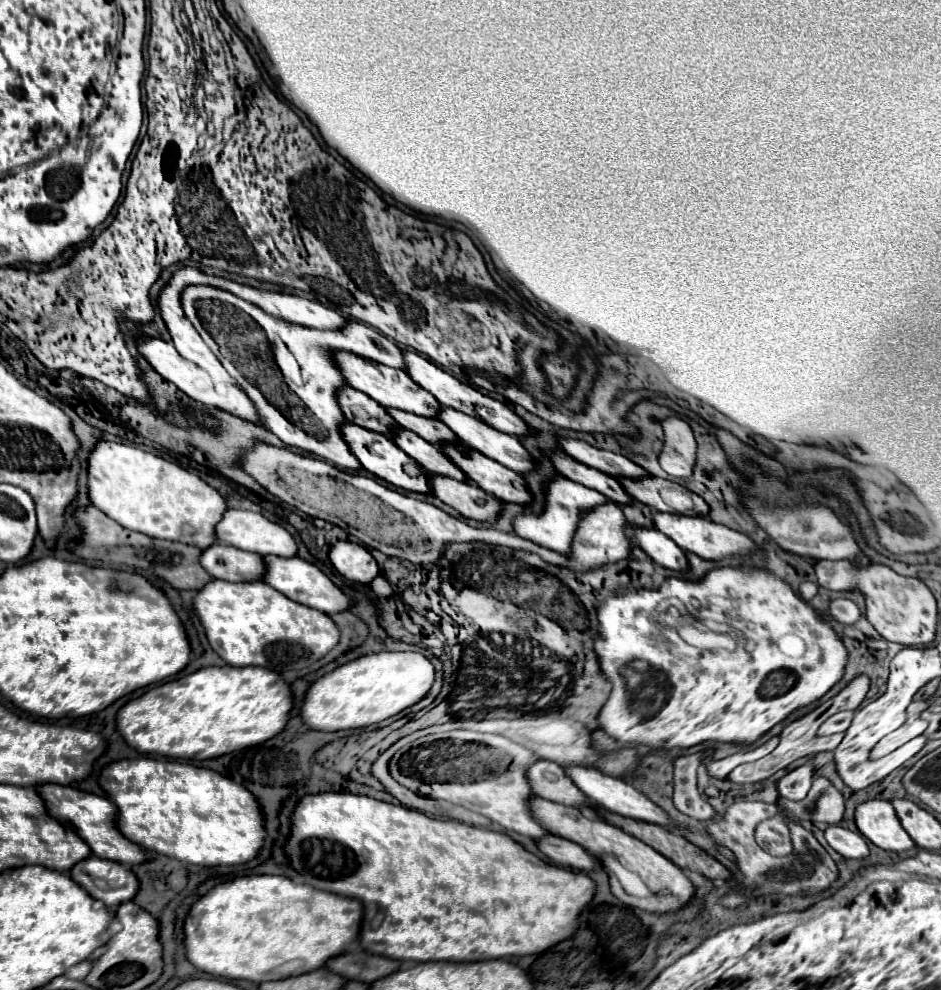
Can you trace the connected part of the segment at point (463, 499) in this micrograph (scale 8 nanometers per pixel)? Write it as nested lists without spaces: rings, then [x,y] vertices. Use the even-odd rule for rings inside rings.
[[[429,474],[433,484],[433,494],[455,508],[463,518],[471,518],[477,522],[495,522],[503,510],[503,504],[481,490],[477,484],[459,482],[447,476]]]

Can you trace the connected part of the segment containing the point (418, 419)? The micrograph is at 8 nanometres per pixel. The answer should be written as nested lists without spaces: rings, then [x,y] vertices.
[[[389,408],[389,414],[405,428],[411,430],[415,434],[419,434],[423,440],[431,442],[431,444],[441,444],[441,442],[457,442],[457,436],[443,426],[443,422],[431,420],[431,418],[423,418],[417,414],[405,414],[401,410],[393,410]]]

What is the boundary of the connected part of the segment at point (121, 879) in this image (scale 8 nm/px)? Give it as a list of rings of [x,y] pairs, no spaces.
[[[91,856],[73,866],[71,878],[109,908],[137,896],[137,876],[129,866],[119,862]]]

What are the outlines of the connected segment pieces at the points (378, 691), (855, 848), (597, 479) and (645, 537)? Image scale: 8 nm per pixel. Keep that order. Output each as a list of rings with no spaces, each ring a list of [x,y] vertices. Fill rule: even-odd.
[[[379,652],[347,662],[321,676],[305,696],[303,722],[321,732],[361,730],[379,724],[427,696],[435,680],[435,668],[419,652]]]
[[[829,826],[825,830],[825,838],[831,844],[833,850],[837,850],[845,858],[867,858],[869,856],[869,846],[867,840],[841,826]]]
[[[551,452],[549,458],[553,460],[555,468],[569,480],[579,482],[587,488],[593,488],[601,494],[605,494],[607,498],[611,498],[613,502],[617,502],[619,506],[633,506],[633,498],[629,498],[629,494],[625,494],[625,490],[621,490],[621,482],[617,482],[617,478],[603,474],[595,468],[589,468],[581,462],[577,462],[575,458],[567,456],[565,452]]]
[[[629,528],[629,538],[631,542],[637,542],[659,566],[675,570],[675,572],[687,572],[689,562],[685,558],[685,552],[665,534],[659,530],[649,530],[649,528]]]

